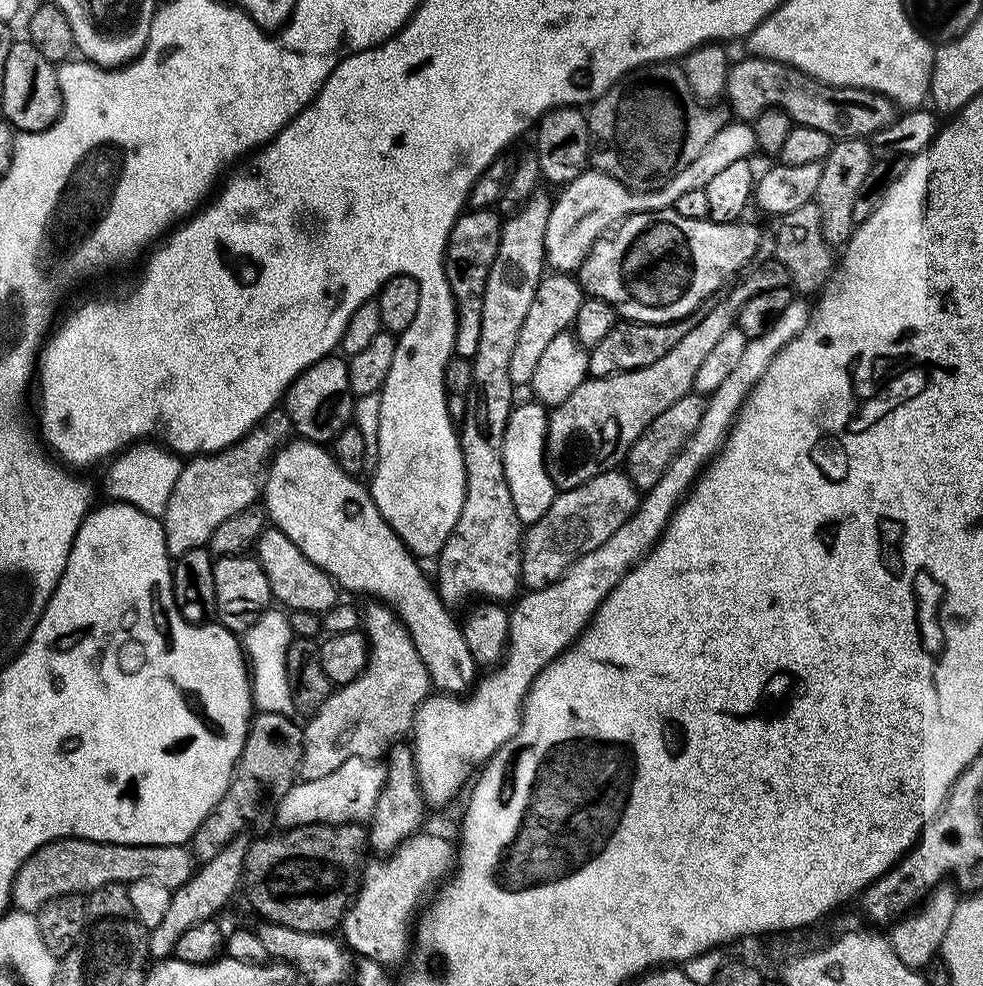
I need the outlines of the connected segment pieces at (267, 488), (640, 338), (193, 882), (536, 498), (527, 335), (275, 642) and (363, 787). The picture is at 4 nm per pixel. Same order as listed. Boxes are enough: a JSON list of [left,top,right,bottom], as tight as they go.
[[262,438,478,694],[588,295,719,377],[148,834,250,958],[502,402,557,525],[510,274,586,385],[242,610,294,716],[275,758,386,829]]

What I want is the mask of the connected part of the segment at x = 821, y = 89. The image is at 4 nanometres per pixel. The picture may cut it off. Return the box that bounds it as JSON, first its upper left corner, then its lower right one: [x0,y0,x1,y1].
[726,54,897,140]

